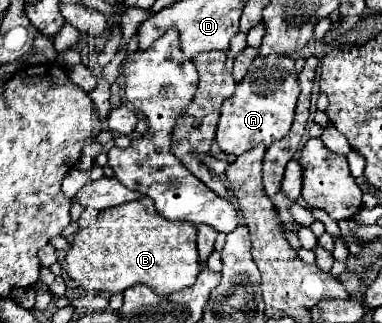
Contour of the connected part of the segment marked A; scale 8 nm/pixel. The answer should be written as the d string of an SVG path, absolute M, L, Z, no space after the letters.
M271 53L267 57L255 57L243 81L237 83L235 93L221 105L221 117L215 133L215 141L221 151L239 157L257 145L269 147L283 139L291 129L299 91L293 55L285 57Z

